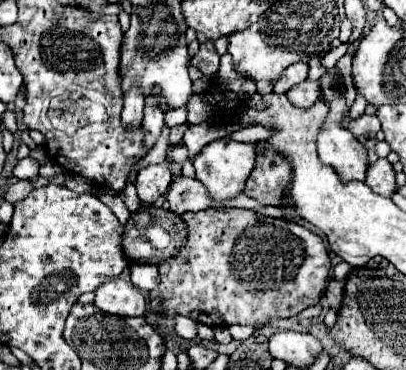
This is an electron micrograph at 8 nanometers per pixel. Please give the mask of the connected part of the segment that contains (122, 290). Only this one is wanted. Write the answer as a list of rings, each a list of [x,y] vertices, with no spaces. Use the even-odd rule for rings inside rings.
[[[111,279],[105,285],[101,285],[97,289],[95,305],[101,311],[119,317],[137,317],[145,315],[147,311],[147,301],[143,293],[123,279]]]

